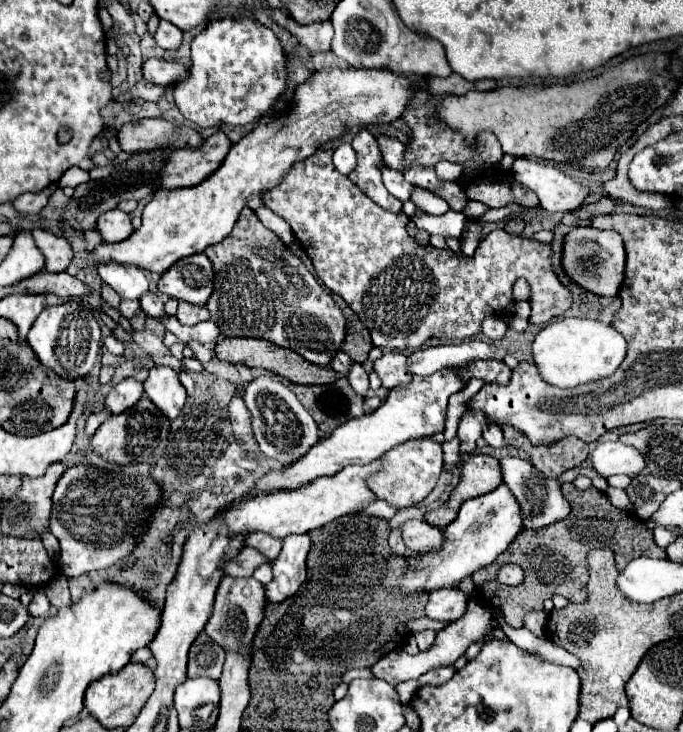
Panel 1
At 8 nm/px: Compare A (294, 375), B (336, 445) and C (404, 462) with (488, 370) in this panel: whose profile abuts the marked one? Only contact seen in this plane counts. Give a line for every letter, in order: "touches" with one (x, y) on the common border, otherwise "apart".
A: apart
B: touches (458, 377)
C: apart

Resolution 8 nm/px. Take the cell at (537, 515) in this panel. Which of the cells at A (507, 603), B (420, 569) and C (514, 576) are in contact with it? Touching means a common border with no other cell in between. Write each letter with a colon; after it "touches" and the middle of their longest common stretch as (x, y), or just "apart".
A: touches (551, 523)
B: touches (516, 501)
C: apart

